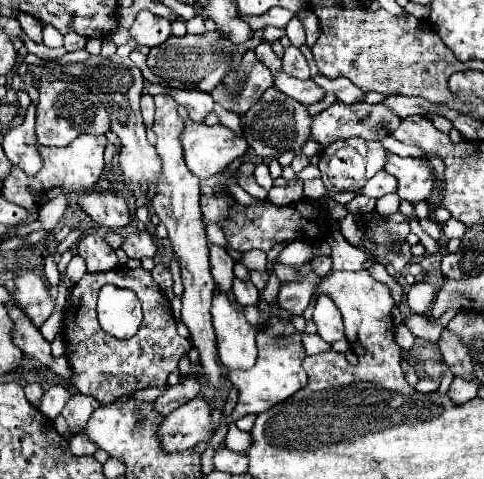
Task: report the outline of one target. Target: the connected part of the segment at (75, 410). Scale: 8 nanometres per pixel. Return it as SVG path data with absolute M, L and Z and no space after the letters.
M82 393L72 395L63 409L68 415L70 433L72 435L80 433L98 407L100 407L100 403L96 399L90 399L90 395L82 395Z

